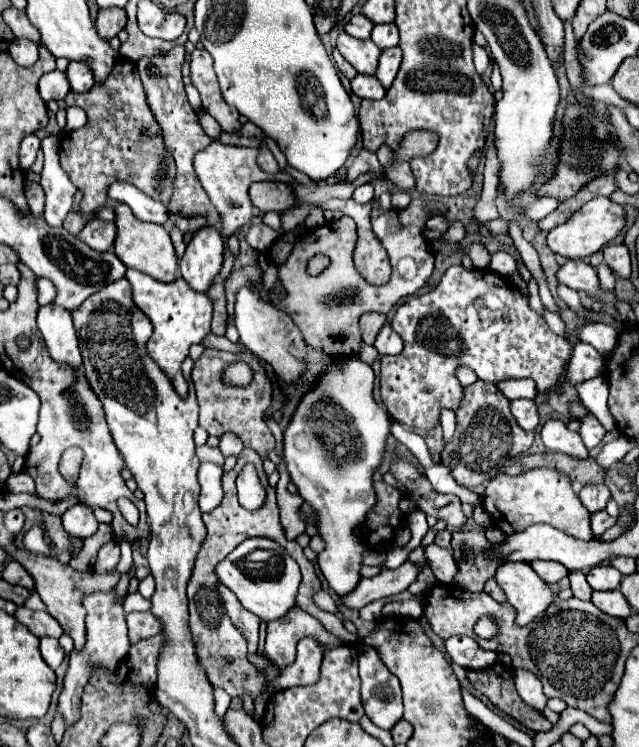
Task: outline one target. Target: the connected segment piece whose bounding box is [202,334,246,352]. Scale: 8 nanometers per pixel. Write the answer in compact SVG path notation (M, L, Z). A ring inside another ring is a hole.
M208 336L204 342L202 342L206 348L218 348L218 350L228 350L228 352L246 352L246 346L244 344L232 344L228 338L224 336Z

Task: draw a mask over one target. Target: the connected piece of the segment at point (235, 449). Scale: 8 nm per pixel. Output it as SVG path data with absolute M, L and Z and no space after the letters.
M226 433L220 438L220 452L224 454L224 456L230 456L230 454L234 454L234 456L238 456L238 452L244 448L244 444L242 444L242 440L239 439L237 435L234 433Z

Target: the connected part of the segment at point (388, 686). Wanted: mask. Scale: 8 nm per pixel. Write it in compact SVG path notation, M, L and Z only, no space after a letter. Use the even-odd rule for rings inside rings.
M370 646L360 648L362 704L366 716L380 728L390 730L403 718L403 698L398 678L390 674L380 656Z

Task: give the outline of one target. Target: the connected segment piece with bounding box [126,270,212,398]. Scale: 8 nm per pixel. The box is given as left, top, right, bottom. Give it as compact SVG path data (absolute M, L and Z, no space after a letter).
M126 270L126 278L132 284L132 298L138 308L152 320L153 334L147 342L146 348L150 358L162 368L162 372L170 378L174 390L186 398L188 382L182 376L180 364L188 358L188 350L192 344L200 344L210 334L212 322L212 300L206 294L196 294L182 278L166 284L142 274L138 270Z

